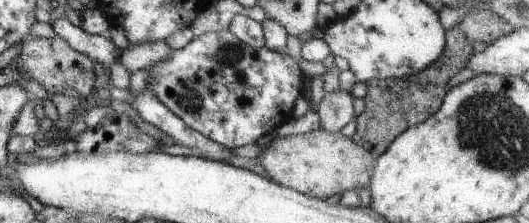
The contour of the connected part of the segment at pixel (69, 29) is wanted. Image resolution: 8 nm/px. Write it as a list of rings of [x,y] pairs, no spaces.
[[[66,17],[50,23],[55,34],[64,38],[74,50],[106,66],[106,69],[111,70],[114,64],[120,63],[117,47],[108,36],[88,34],[74,26]]]

